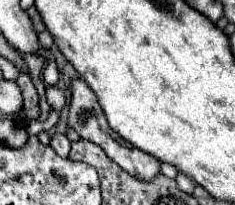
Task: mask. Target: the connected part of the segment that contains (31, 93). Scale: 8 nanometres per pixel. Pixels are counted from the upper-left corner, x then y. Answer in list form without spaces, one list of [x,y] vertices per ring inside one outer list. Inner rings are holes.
[[[21,73],[21,75],[17,77],[17,85],[21,87],[23,99],[25,99],[25,105],[23,105],[25,111],[23,111],[23,115],[27,117],[27,121],[39,119],[39,95],[37,95],[37,89],[35,89],[31,77]]]

